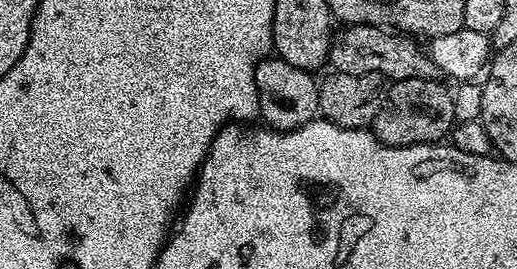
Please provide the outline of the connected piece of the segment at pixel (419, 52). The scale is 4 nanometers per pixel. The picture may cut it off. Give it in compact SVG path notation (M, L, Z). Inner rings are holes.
M345 25L337 28L328 52L327 62L331 70L346 75L381 74L385 80L394 83L406 79L434 79L439 74L439 69L425 48L419 49L415 40L400 35L391 37L388 33L391 32L375 25Z

